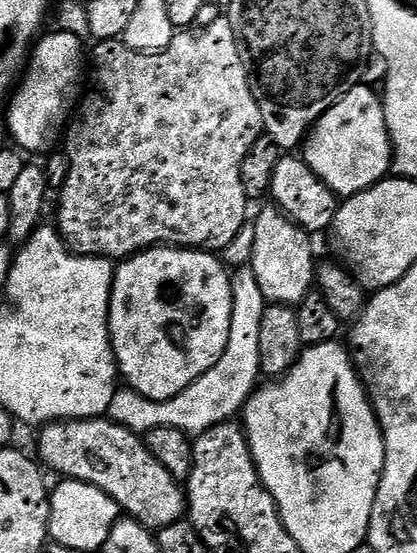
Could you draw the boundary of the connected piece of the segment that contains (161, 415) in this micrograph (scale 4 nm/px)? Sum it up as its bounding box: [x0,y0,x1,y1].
[106,265,269,437]

